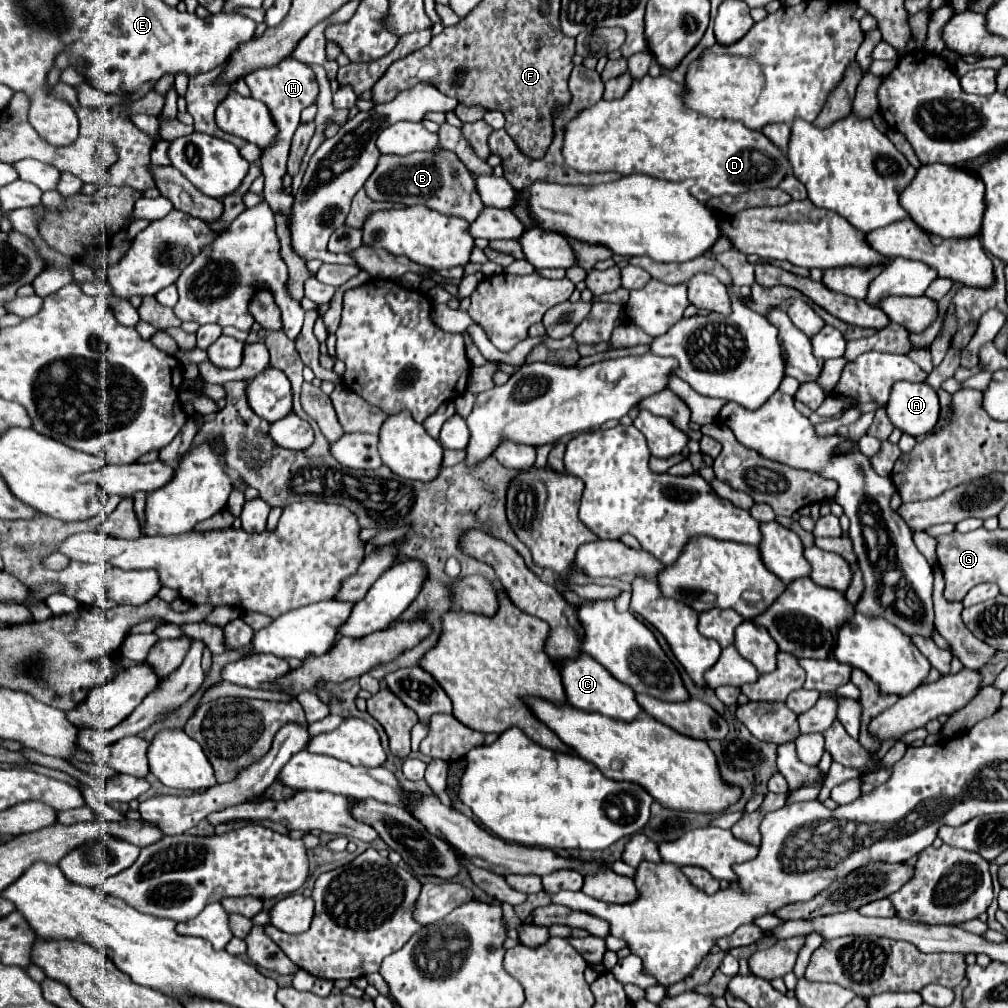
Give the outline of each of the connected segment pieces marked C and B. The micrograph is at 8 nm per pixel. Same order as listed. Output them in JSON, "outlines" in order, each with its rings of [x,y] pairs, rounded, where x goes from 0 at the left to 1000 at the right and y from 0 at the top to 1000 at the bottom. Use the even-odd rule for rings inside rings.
{"outlines":[[[[575,648],[571,654],[562,654],[562,656],[552,656],[558,672],[558,680],[562,686],[562,695],[577,705],[591,705],[607,713],[617,713],[617,715],[627,715],[637,703],[631,697],[629,686],[609,674],[591,654],[587,654],[583,648]]],[[[437,150],[435,154],[409,152],[403,156],[377,156],[375,166],[363,180],[361,188],[369,199],[387,199],[401,205],[423,203],[425,207],[437,209],[440,213],[458,215],[464,221],[470,221],[480,209],[480,201],[470,188],[468,172],[448,150]],[[448,170],[454,170],[452,178],[448,176]]]]}

